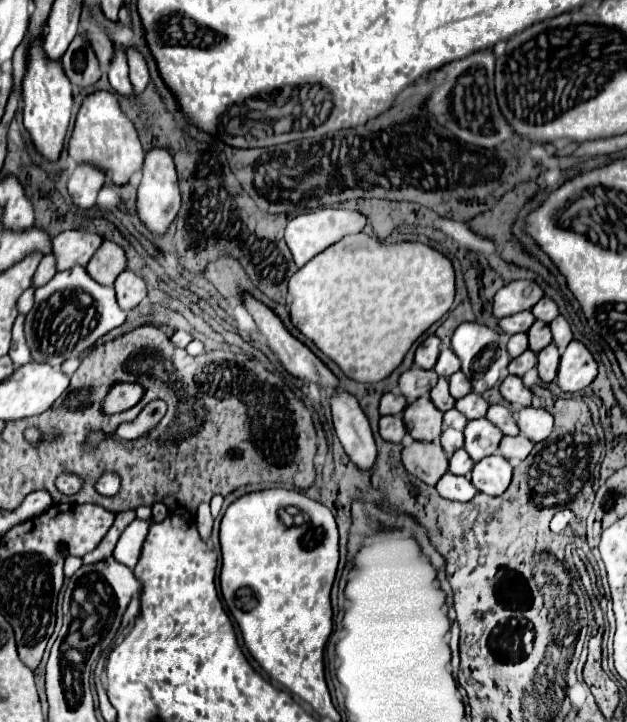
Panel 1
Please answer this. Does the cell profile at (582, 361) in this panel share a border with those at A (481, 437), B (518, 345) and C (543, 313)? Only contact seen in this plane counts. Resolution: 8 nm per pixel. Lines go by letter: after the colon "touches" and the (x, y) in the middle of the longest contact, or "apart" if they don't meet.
A: apart
B: apart
C: apart

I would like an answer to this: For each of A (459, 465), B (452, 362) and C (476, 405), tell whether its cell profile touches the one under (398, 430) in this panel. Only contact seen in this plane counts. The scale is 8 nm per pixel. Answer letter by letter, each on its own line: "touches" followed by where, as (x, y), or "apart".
A: apart
B: apart
C: apart

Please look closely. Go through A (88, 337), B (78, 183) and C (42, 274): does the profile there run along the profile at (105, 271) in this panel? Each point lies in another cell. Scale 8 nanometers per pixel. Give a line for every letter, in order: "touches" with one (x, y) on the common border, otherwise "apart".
A: touches (95, 280)
B: apart
C: apart

